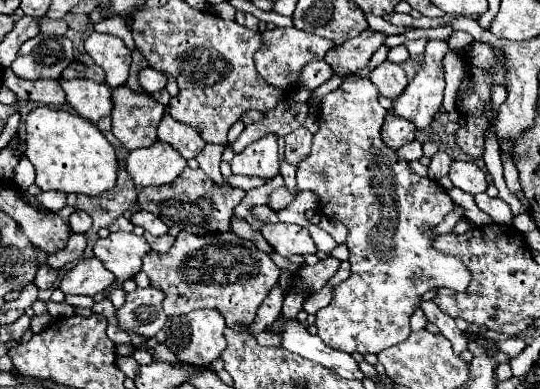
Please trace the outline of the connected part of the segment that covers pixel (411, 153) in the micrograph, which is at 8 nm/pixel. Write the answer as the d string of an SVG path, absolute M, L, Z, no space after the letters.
M414 140L414 142L408 142L408 144L404 144L402 148L398 148L396 154L398 154L400 160L406 160L406 162L410 162L410 160L420 160L420 158L422 158L422 144L416 142L416 140Z

